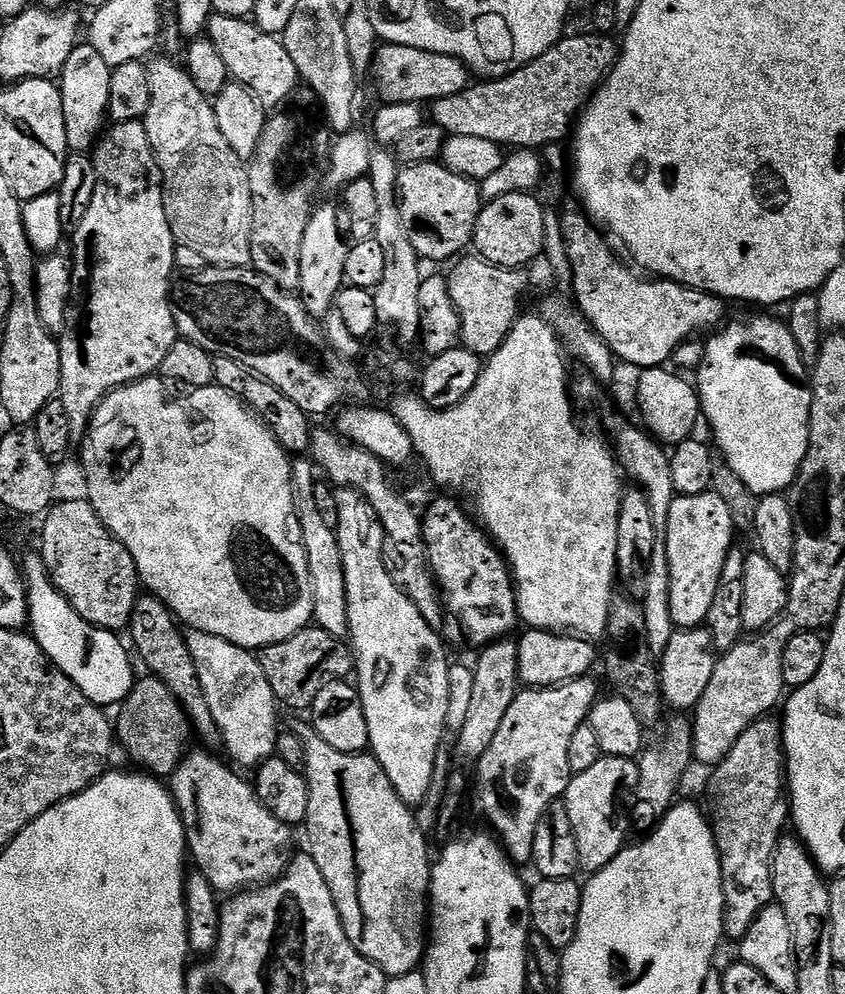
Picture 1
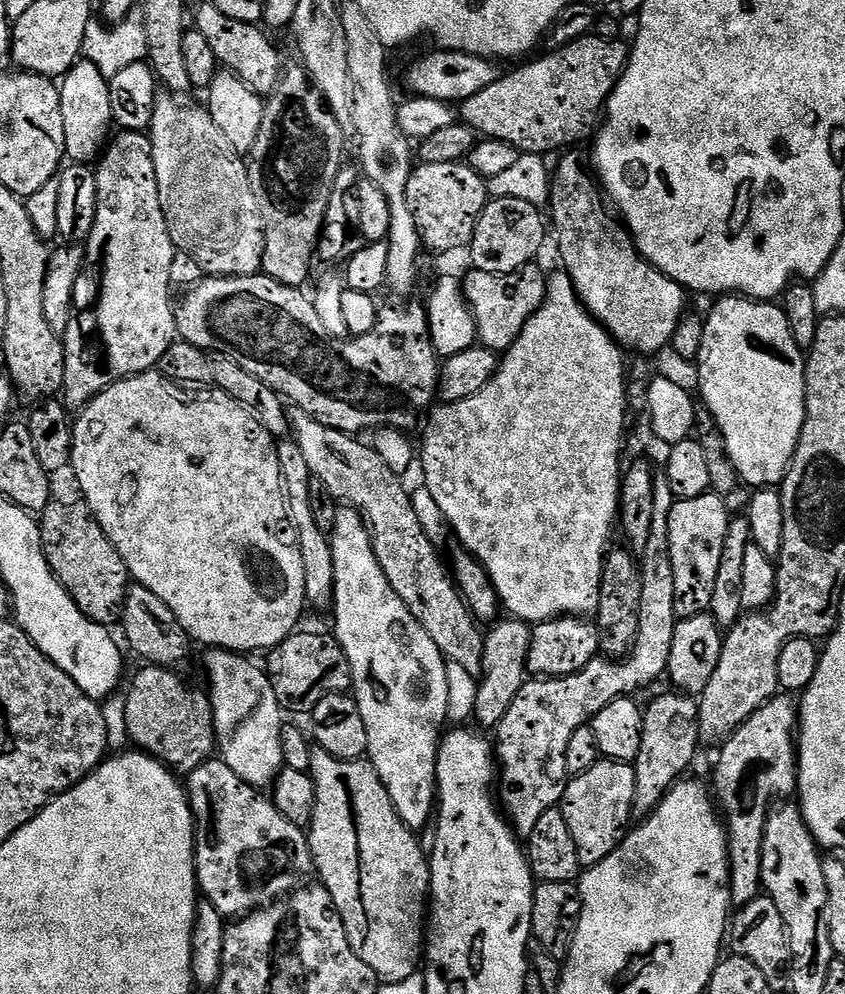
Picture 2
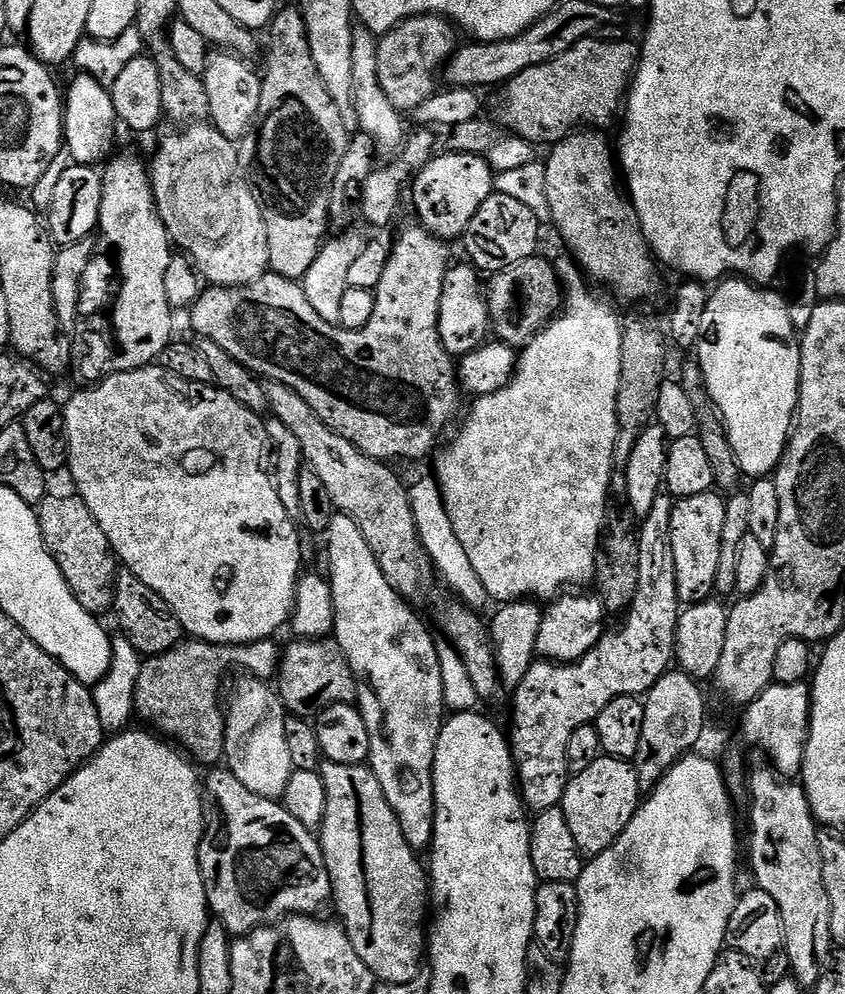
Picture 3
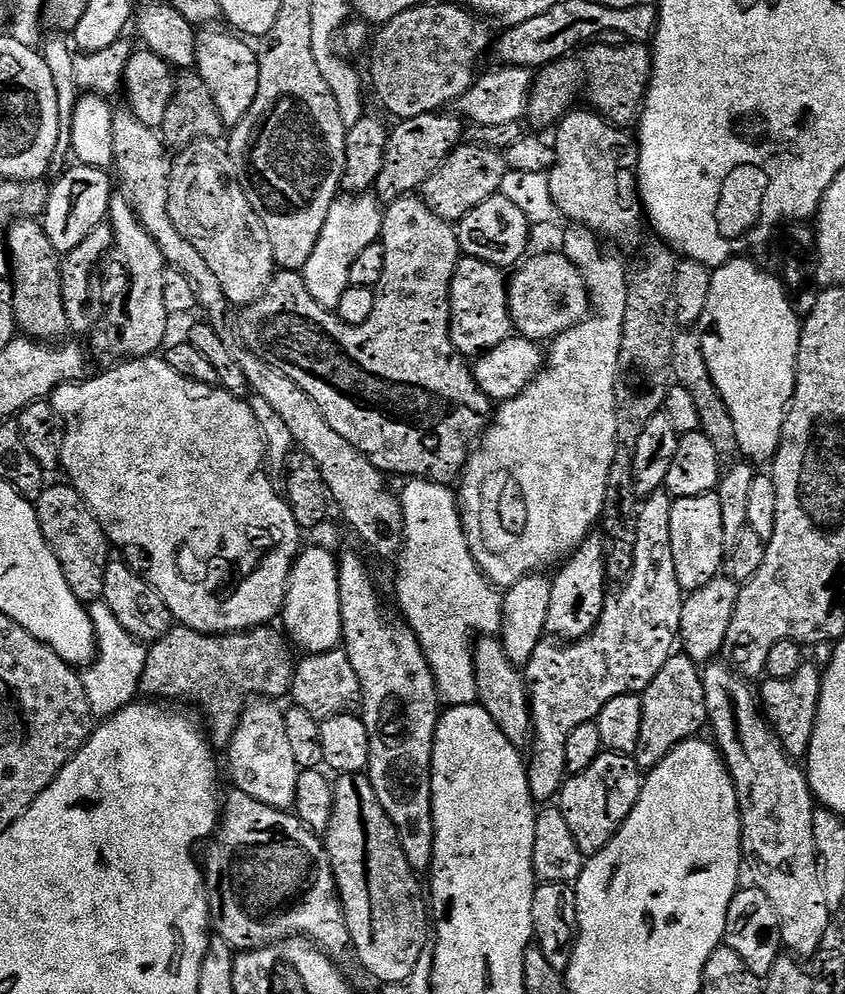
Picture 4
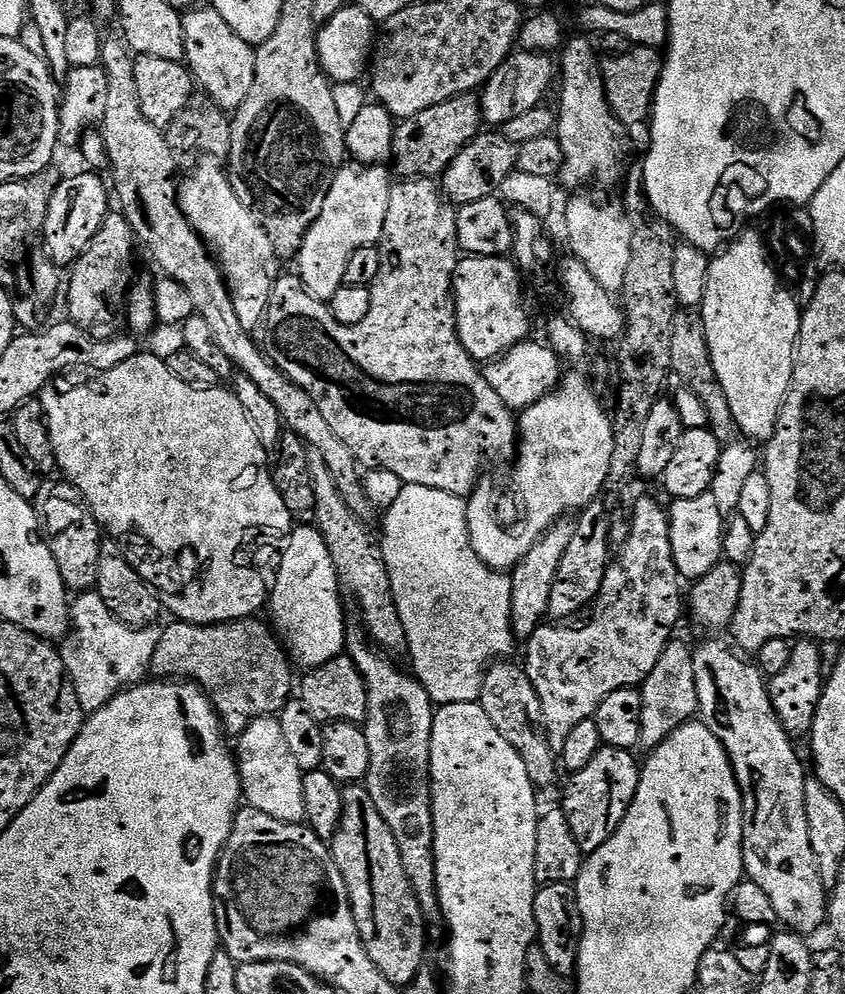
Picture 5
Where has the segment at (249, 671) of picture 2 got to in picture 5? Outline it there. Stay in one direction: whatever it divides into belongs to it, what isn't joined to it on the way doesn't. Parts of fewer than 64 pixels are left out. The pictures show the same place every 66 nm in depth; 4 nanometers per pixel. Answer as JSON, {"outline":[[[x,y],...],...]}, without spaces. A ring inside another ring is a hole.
{"outline":[[[263,716],[254,722],[238,737],[234,756],[240,769],[240,786],[247,807],[262,810],[270,818],[287,824],[304,824],[306,798],[302,790],[304,773],[298,762],[290,754],[290,746],[282,735],[282,726],[276,716]]]}

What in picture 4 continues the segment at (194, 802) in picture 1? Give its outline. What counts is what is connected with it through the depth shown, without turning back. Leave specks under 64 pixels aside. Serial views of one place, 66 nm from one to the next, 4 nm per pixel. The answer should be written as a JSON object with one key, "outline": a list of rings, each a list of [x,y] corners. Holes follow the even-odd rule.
{"outline":[[[232,790],[229,796],[227,793],[223,797],[220,822],[208,846],[202,871],[208,890],[210,924],[215,935],[225,939],[234,950],[264,948],[267,944],[293,938],[310,940],[333,958],[340,958],[344,951],[352,948],[328,849],[323,839],[306,827],[299,816],[283,808],[266,806],[245,792]]]}

